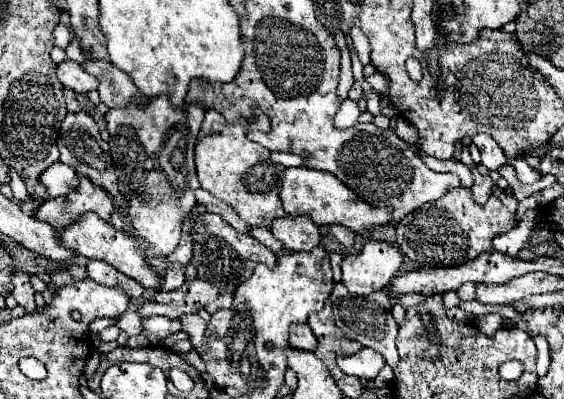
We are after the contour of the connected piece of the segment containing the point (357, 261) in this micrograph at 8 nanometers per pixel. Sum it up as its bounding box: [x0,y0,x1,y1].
[341,241,401,295]

